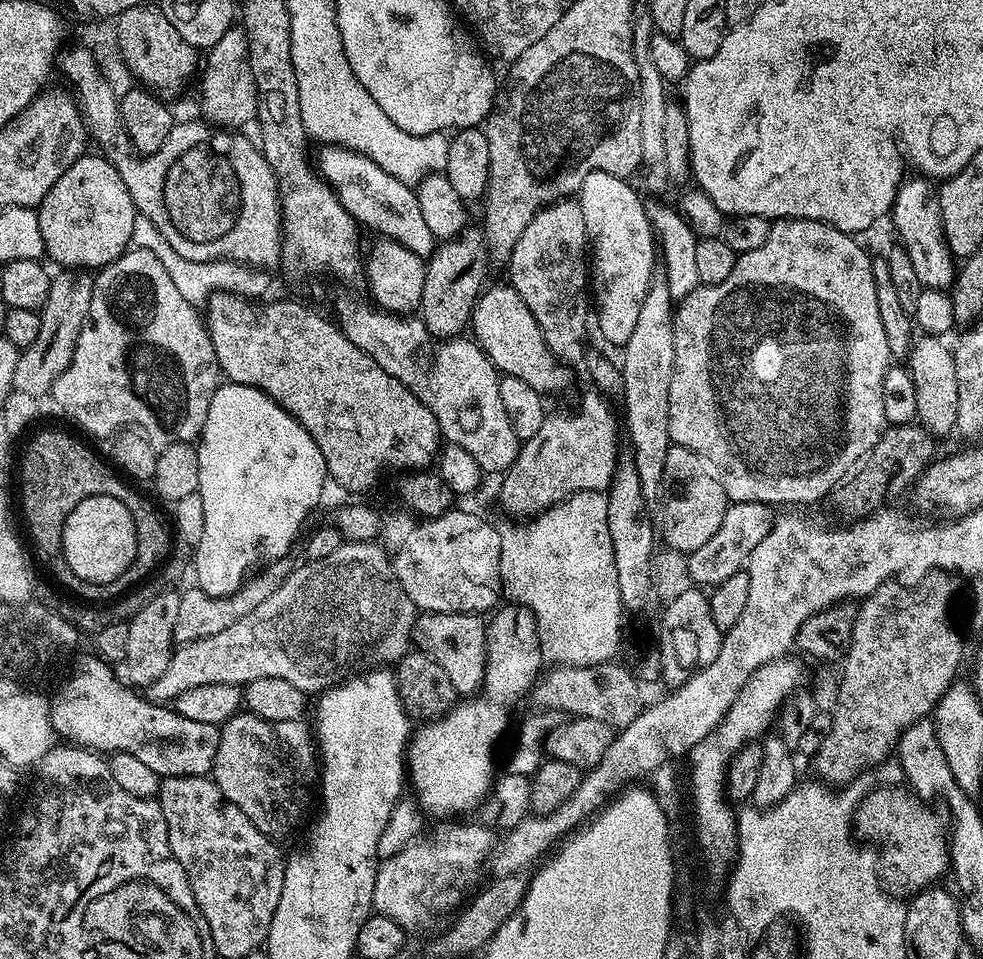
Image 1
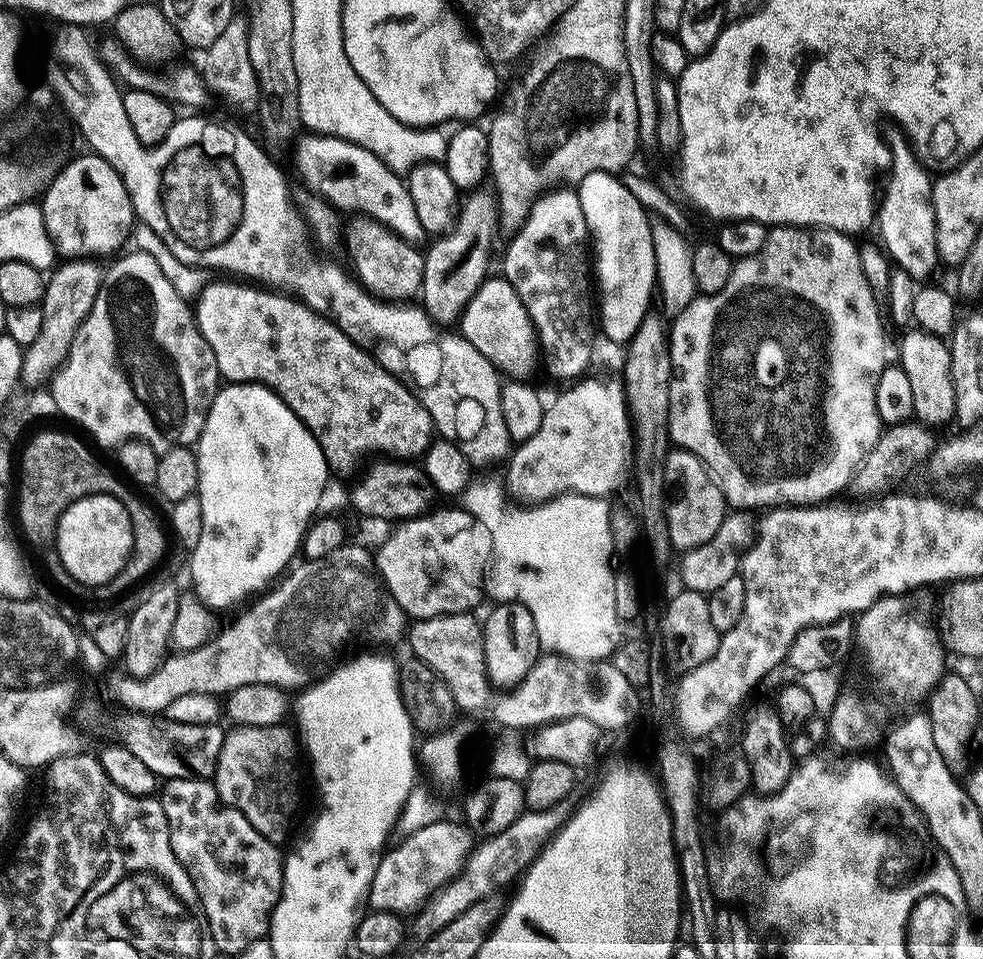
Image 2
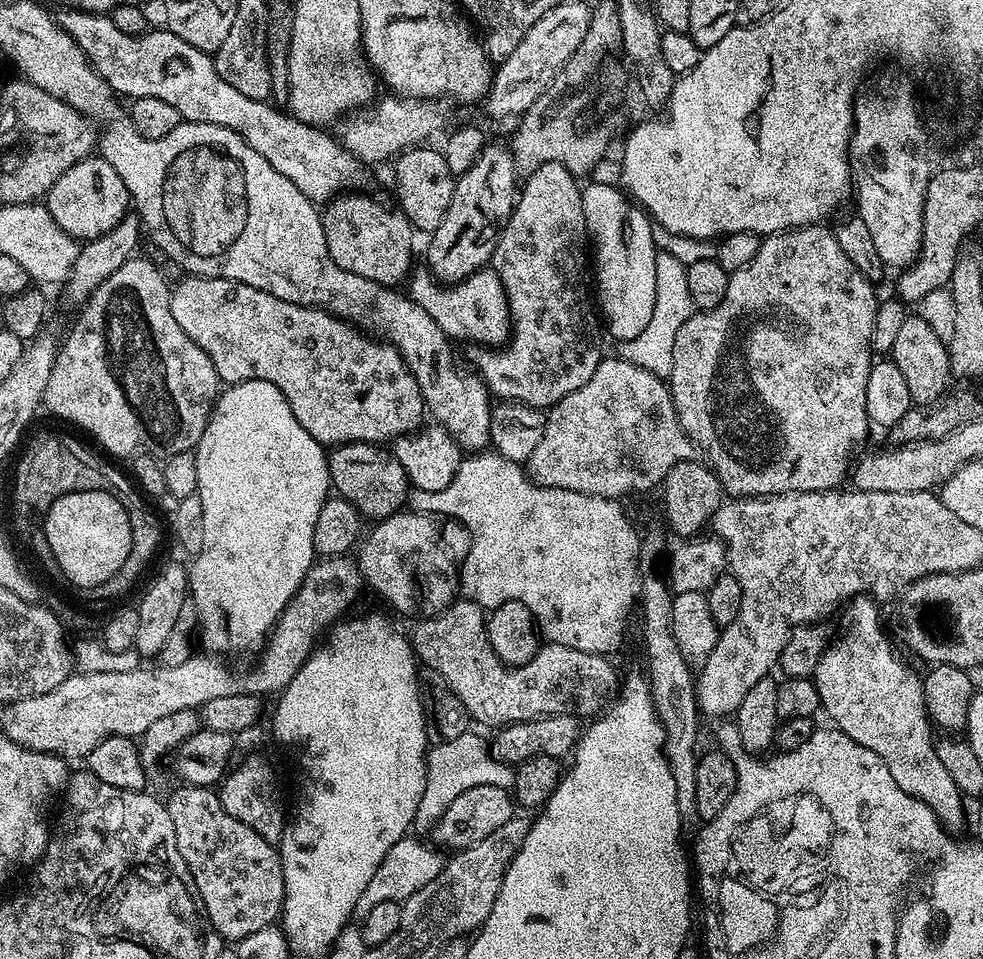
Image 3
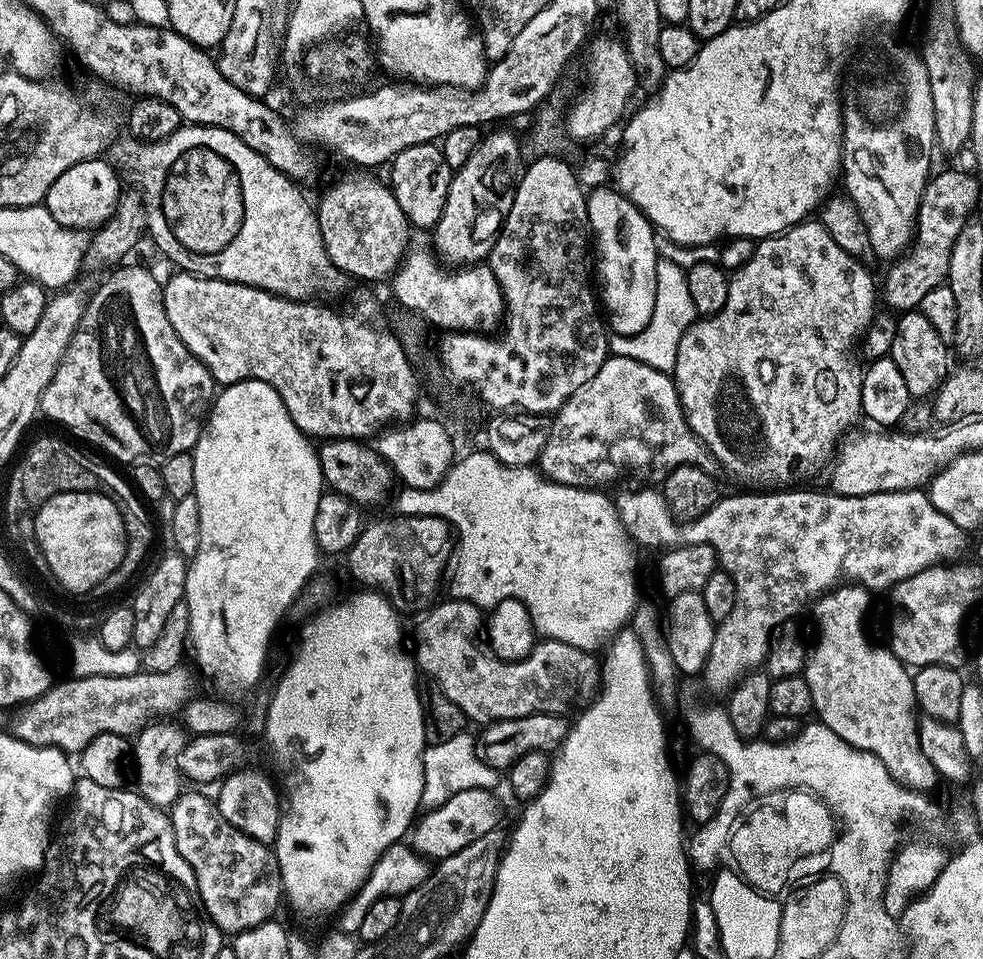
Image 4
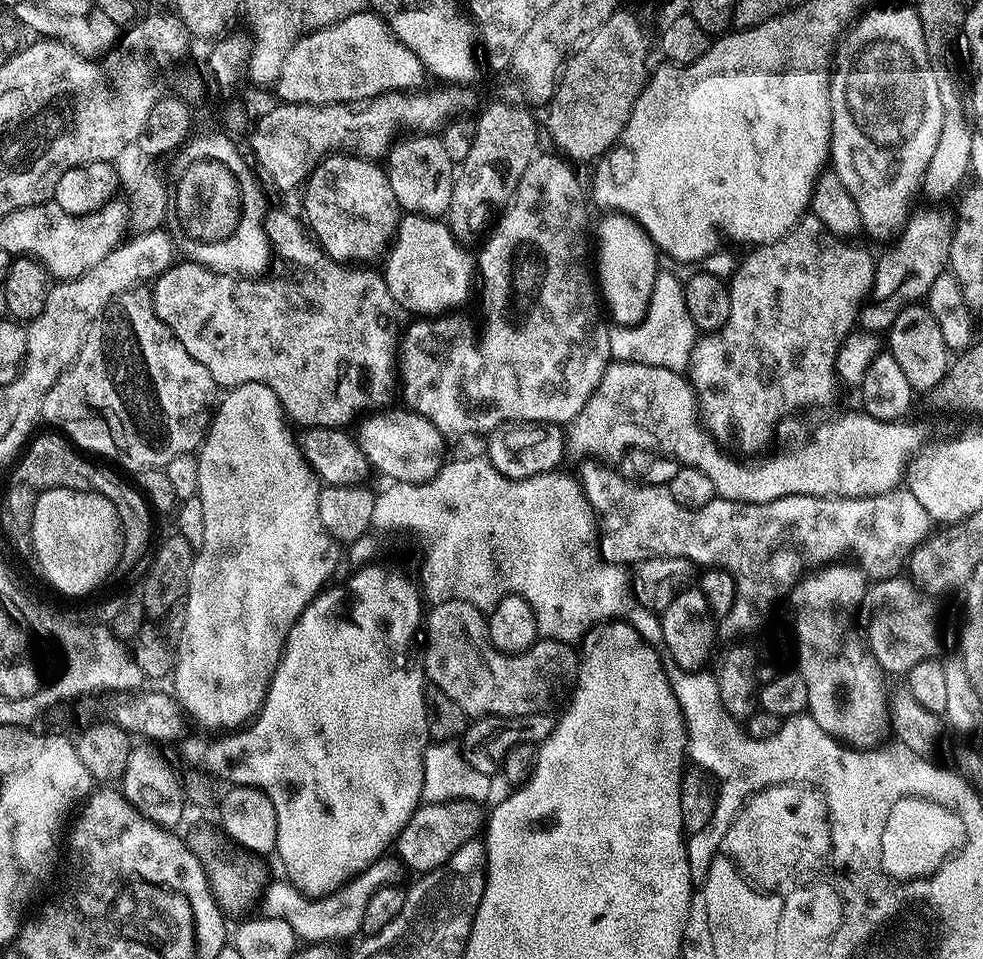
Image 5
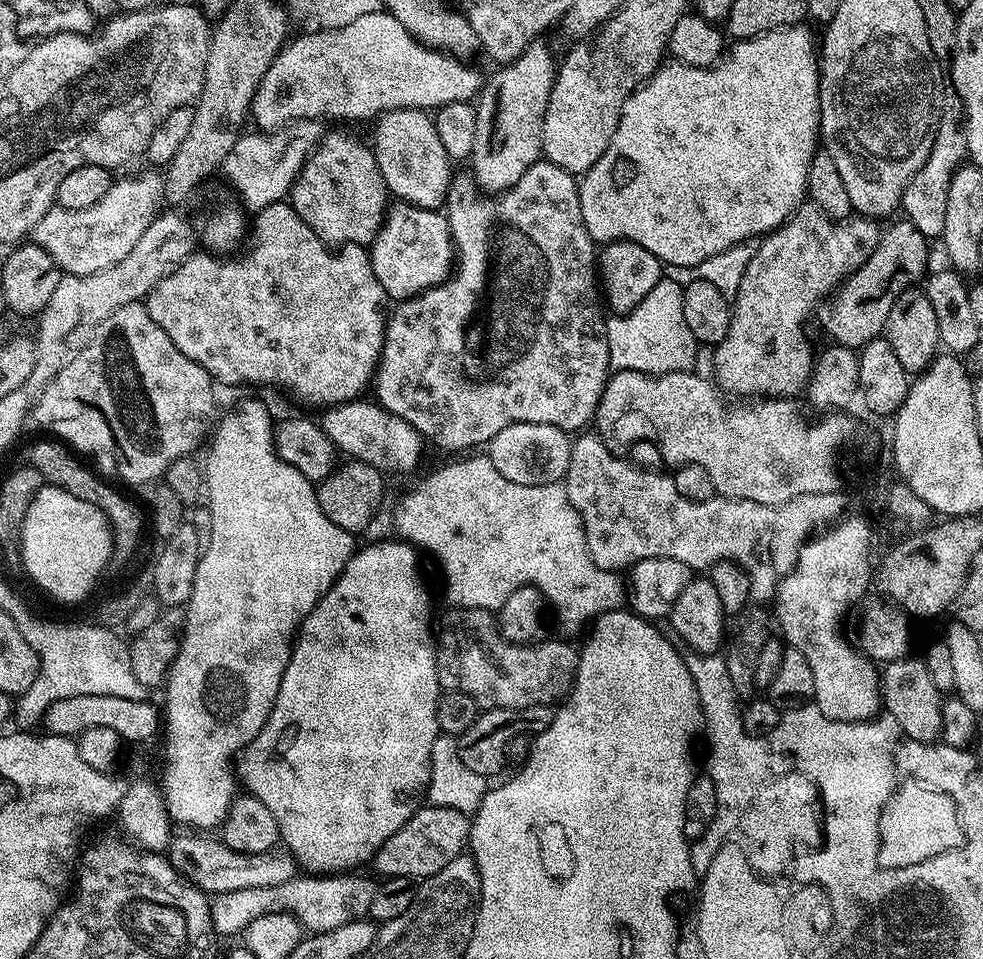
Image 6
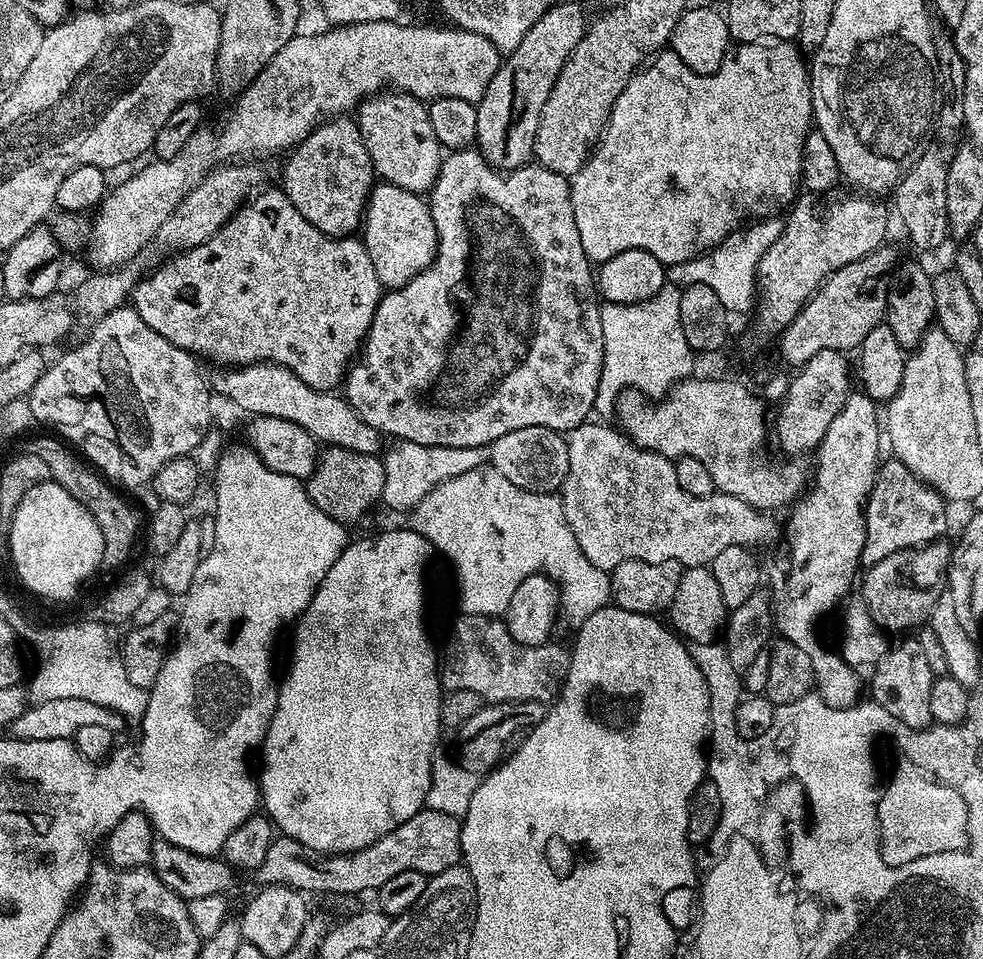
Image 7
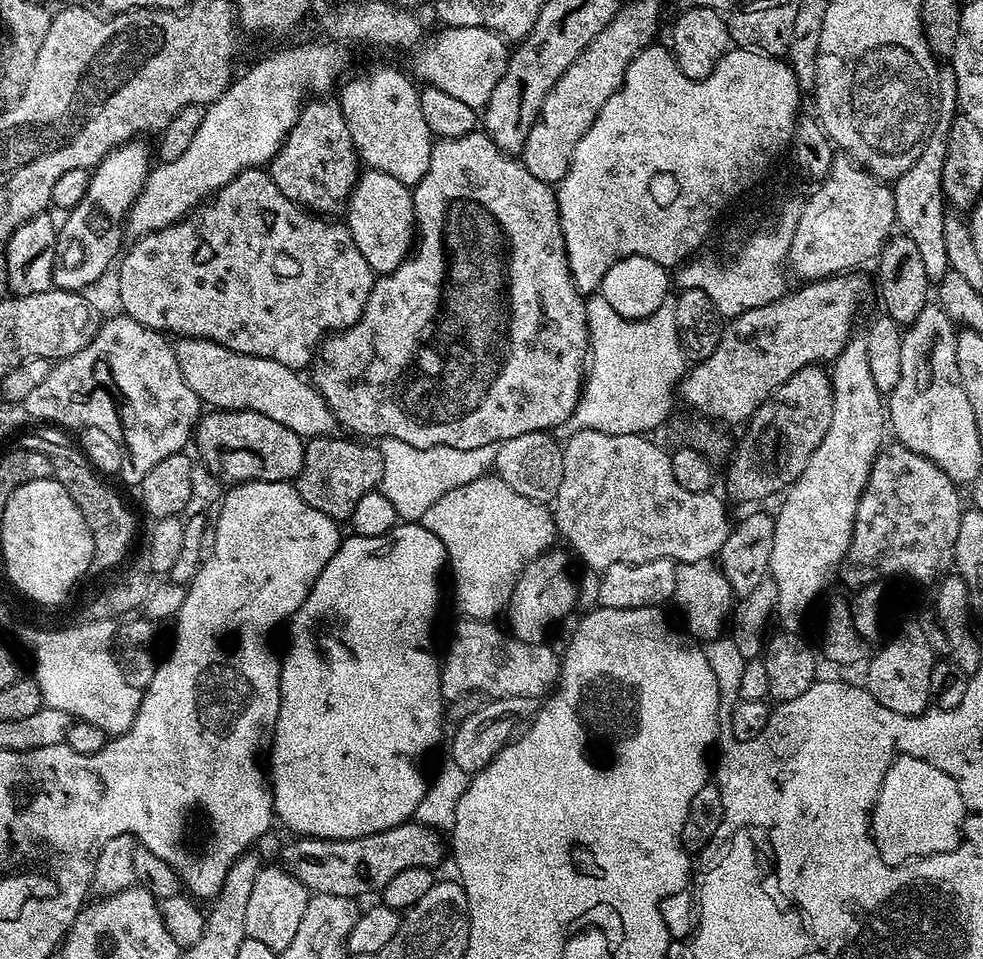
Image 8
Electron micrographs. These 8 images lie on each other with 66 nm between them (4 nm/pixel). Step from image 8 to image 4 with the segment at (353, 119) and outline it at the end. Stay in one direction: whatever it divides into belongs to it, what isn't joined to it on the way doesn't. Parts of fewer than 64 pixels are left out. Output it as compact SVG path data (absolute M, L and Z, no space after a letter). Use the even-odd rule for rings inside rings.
M436 142L410 146L390 161L391 168L390 187L394 198L398 198L398 206L402 206L402 214L406 214L409 225L413 229L435 229L436 223L442 218L442 210L446 206L446 194L450 190L454 171L446 162L443 147Z

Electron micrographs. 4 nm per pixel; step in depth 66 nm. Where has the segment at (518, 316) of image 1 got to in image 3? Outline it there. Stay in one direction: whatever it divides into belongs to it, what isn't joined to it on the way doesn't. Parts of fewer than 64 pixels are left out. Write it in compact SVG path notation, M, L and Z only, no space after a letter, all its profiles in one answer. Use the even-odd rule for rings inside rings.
M427 270L413 271L407 281L407 295L453 341L466 340L479 346L503 346L509 343L512 318L509 316L508 298L499 274L493 270L481 270L451 287L437 282Z

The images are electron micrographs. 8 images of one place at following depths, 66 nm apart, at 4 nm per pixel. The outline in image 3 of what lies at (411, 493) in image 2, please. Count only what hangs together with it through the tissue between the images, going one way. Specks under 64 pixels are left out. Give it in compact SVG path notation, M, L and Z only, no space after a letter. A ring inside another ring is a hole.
M341 444L327 453L328 478L339 499L349 500L361 517L373 516L379 522L401 511L410 496L410 483L403 466L391 451L383 452L376 444Z

